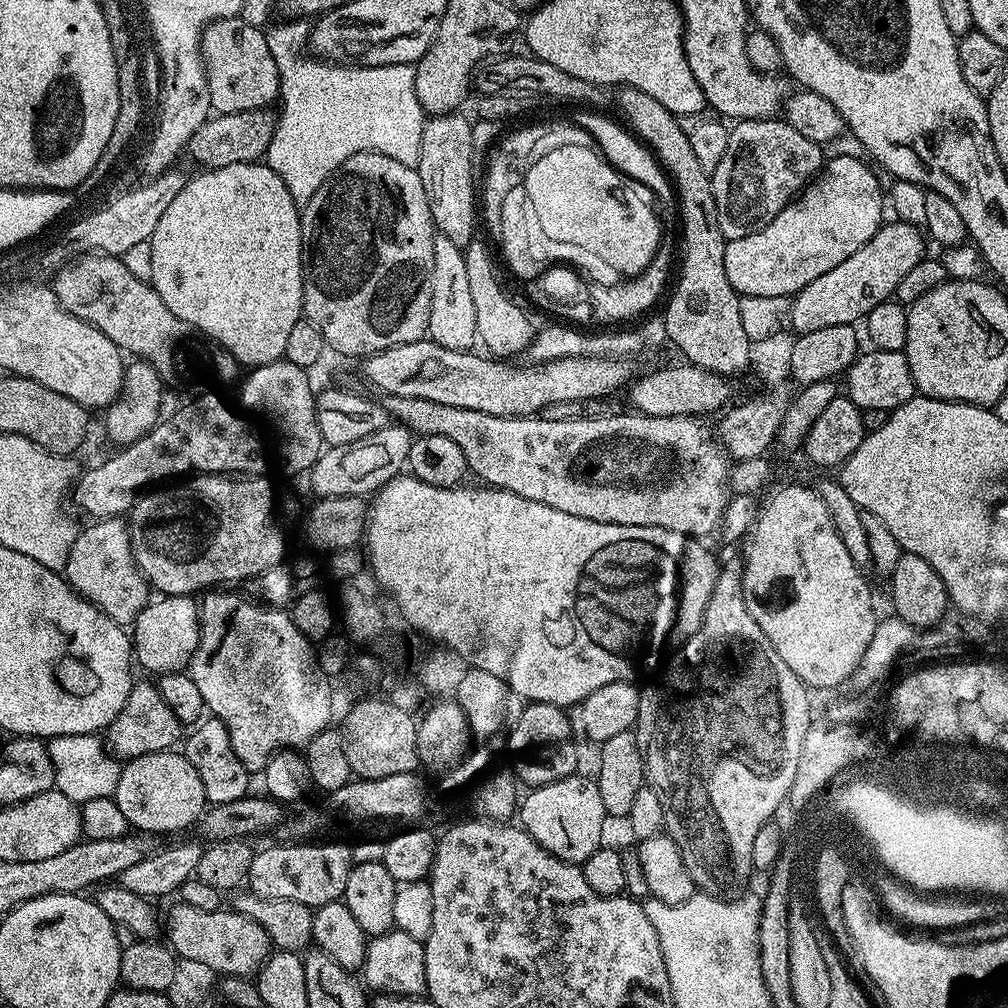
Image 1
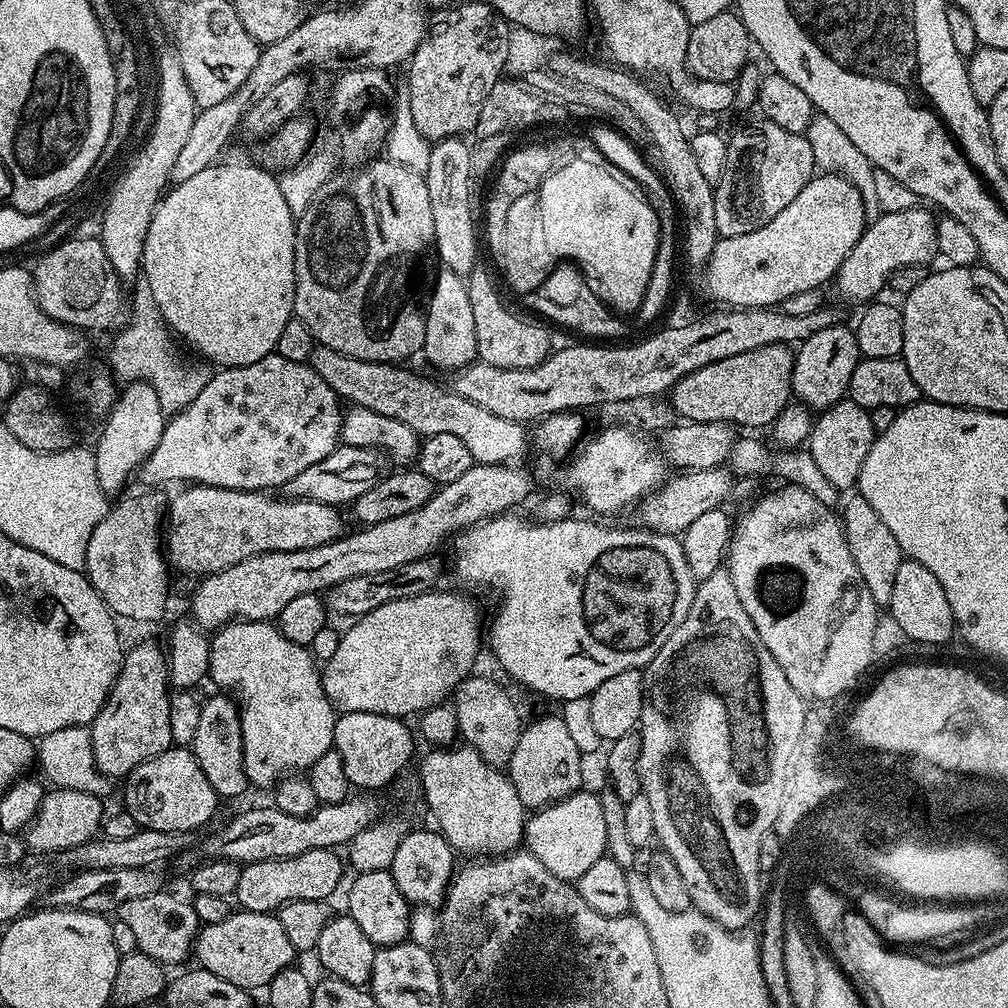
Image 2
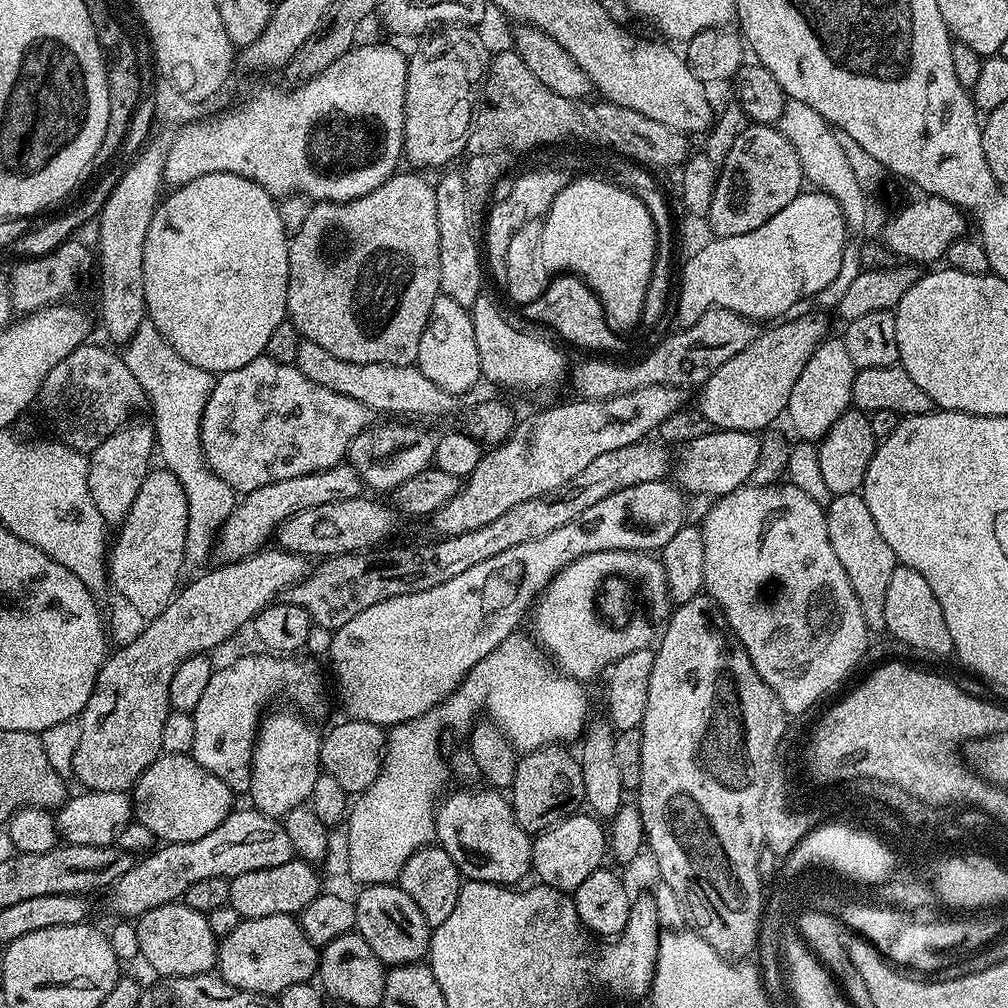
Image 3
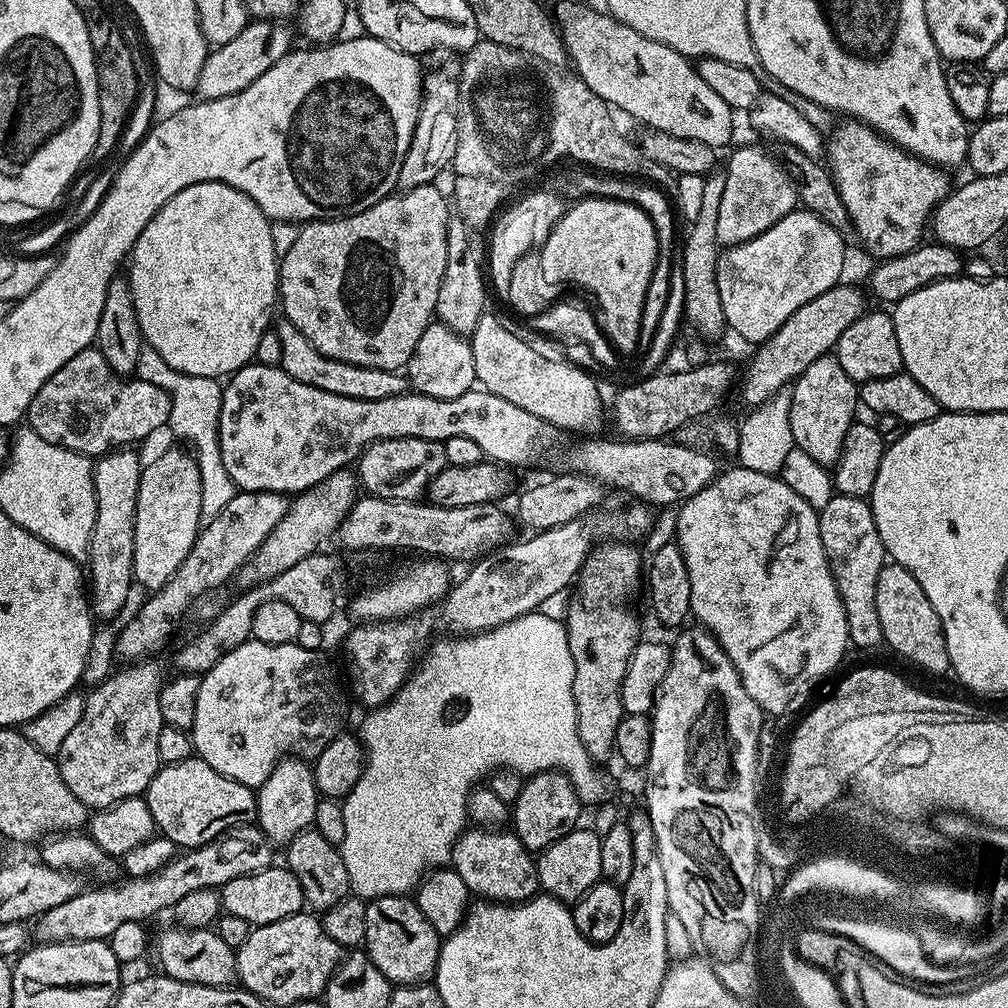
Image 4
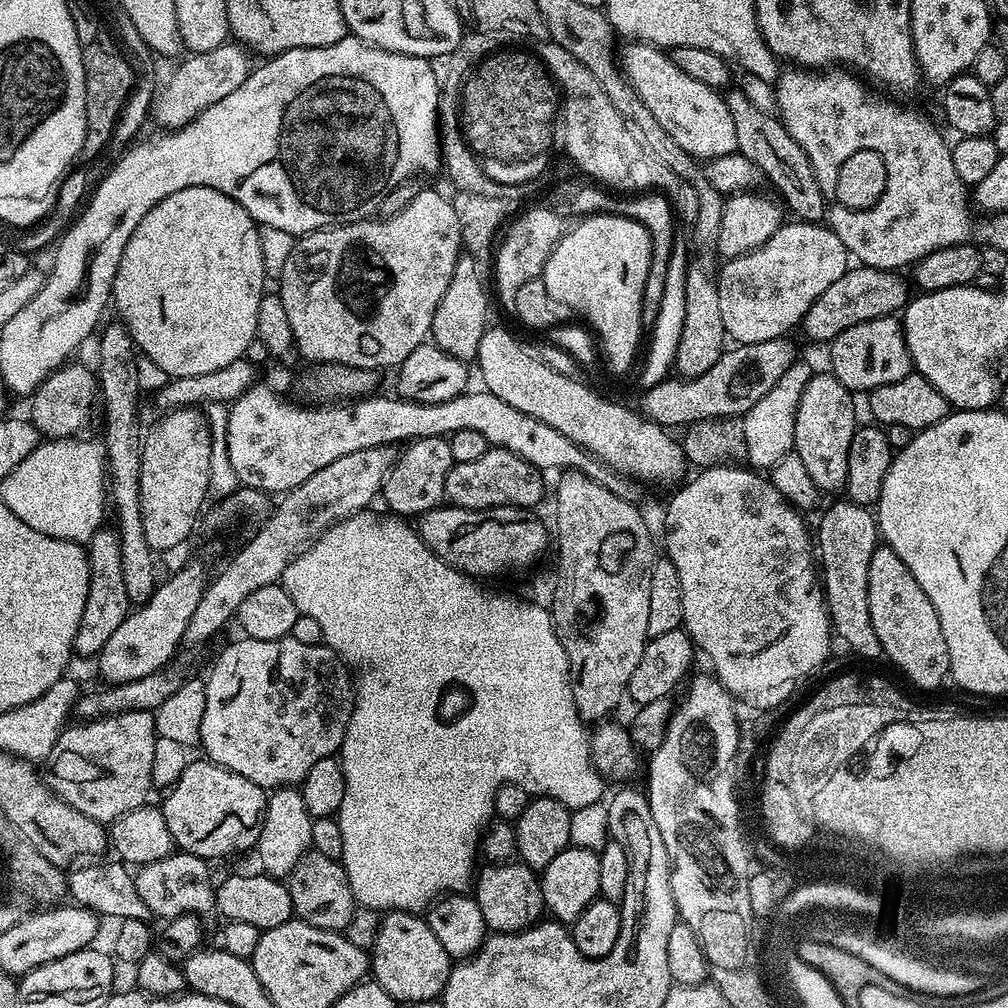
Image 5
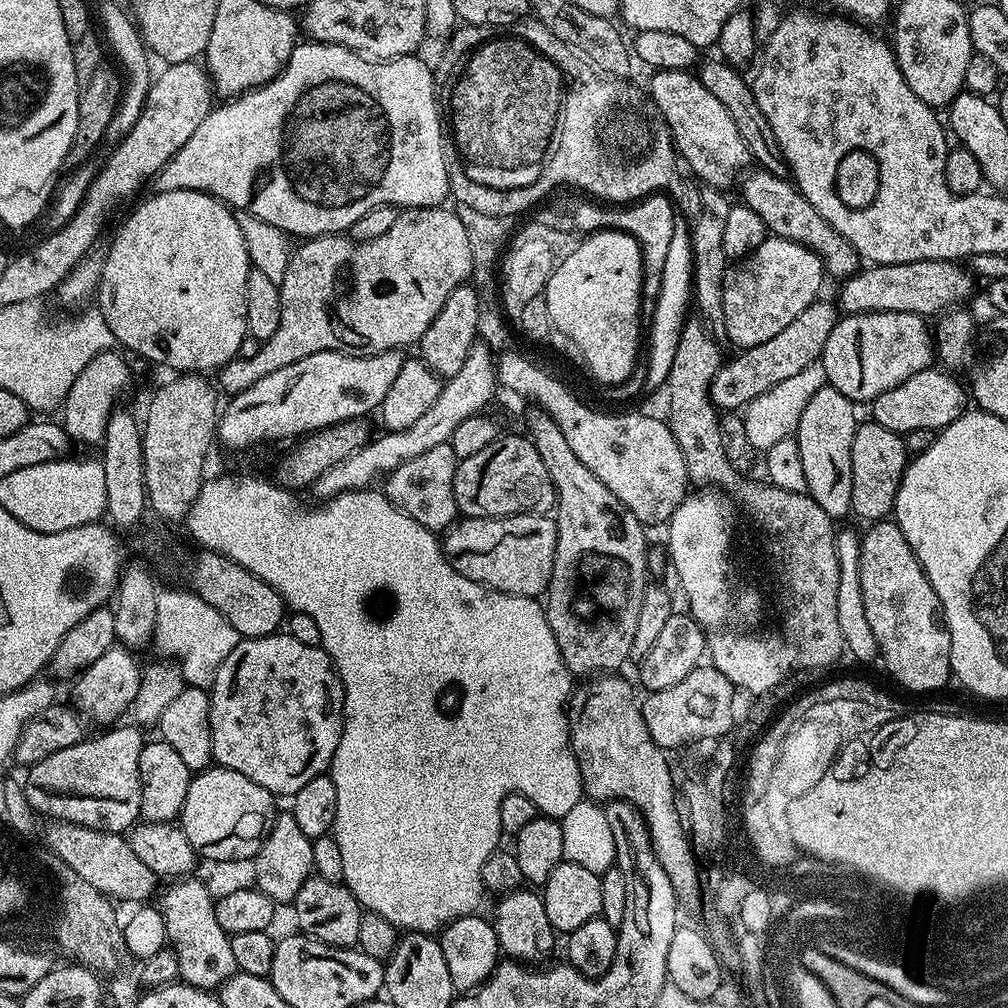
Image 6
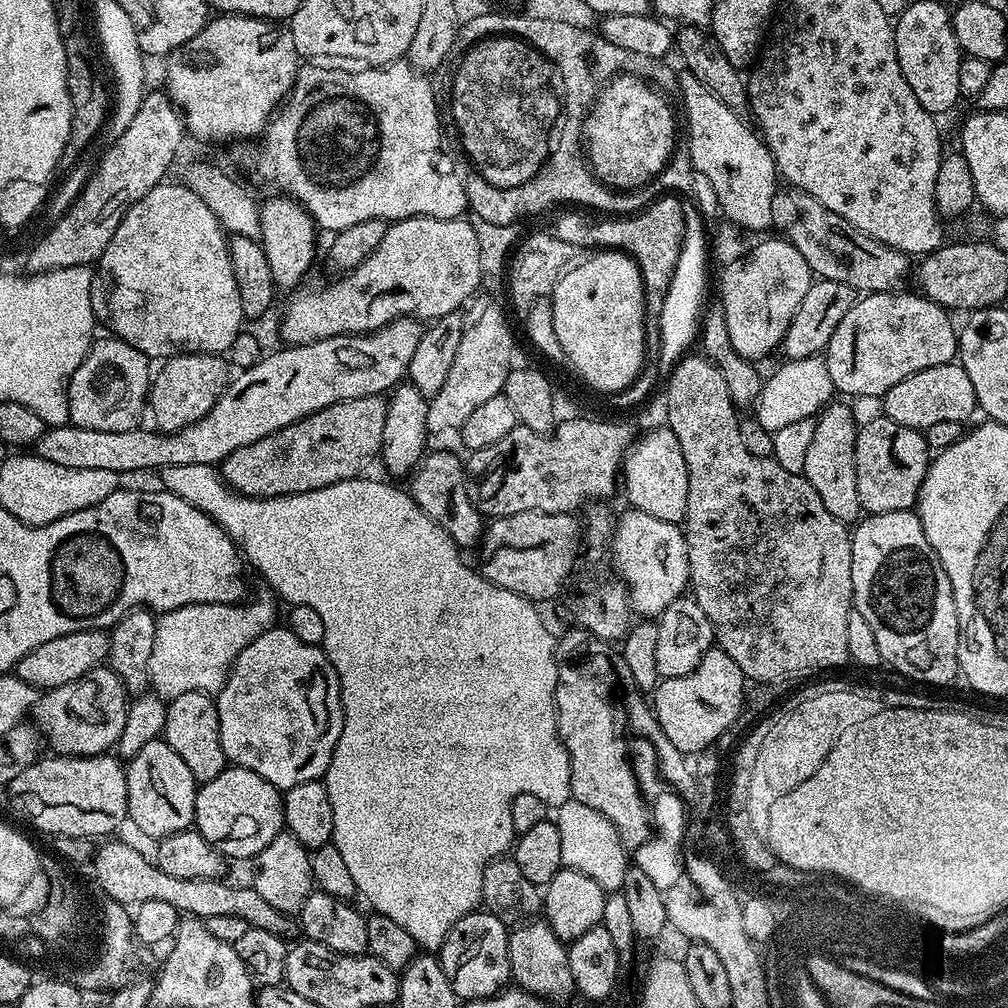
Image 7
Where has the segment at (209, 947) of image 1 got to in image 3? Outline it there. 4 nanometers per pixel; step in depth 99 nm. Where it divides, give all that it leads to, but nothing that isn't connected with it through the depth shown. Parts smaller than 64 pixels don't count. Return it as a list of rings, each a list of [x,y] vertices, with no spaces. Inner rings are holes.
[[[282,914],[241,920],[236,929],[222,937],[216,953],[216,968],[221,980],[235,988],[273,998],[279,997],[286,986],[309,983],[317,975],[319,963],[317,945],[306,938],[299,919]]]

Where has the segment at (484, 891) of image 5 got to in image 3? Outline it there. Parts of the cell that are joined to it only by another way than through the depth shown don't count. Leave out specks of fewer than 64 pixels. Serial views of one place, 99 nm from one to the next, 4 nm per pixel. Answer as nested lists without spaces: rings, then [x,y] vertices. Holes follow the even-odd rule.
[[[468,786],[460,791],[464,792],[449,791],[439,801],[436,809],[439,847],[454,858],[461,877],[501,886],[519,885],[519,880],[532,872],[533,837],[516,820],[511,799],[503,791],[487,786]]]

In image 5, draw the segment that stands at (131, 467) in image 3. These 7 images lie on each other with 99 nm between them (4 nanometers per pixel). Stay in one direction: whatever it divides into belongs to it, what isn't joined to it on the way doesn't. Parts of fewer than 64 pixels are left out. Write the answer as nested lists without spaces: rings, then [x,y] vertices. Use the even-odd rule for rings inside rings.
[[[104,526],[87,541],[88,565],[90,566],[90,586],[86,594],[86,606],[76,627],[74,652],[79,656],[99,657],[102,646],[114,635],[114,630],[122,626],[128,617],[130,605],[126,594],[126,582],[122,582],[122,546],[120,533],[115,527]]]

